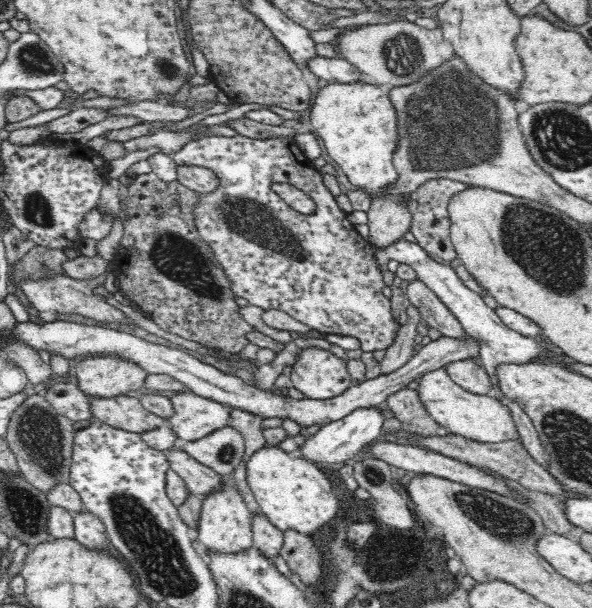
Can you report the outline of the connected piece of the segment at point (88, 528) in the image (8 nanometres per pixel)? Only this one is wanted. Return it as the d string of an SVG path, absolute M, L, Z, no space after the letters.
M84 509L73 514L74 538L89 549L106 550L109 540L106 529L99 517Z

